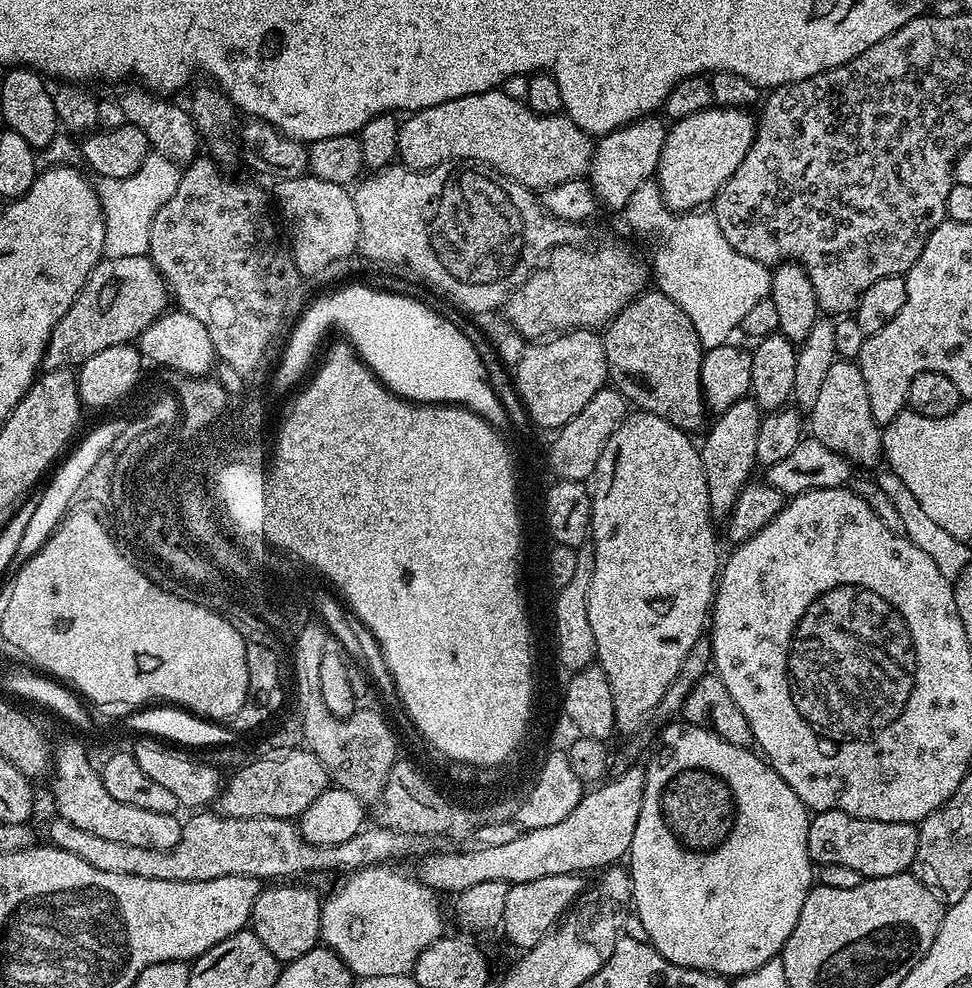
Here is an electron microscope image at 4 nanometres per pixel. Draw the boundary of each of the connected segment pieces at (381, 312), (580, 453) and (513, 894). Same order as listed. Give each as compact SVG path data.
M351 284L337 287L332 290L337 292L320 296L313 304L311 301L296 317L283 341L284 353L272 376L272 384L278 391L288 392L305 379L304 371L313 367L316 347L331 328L337 328L344 335L341 337L355 348L356 355L397 396L432 406L463 406L494 429L509 427L506 406L498 402L480 352L470 346L470 338L466 338L459 323L447 320L442 313L412 296Z
M605 386L586 402L586 406L570 422L555 433L556 441L548 452L548 464L557 473L561 480L579 480L588 482L592 479L592 473L598 466L598 458L614 430L629 415L630 404L624 399L623 394L614 387Z
M554 874L553 876L543 876L542 878L534 878L534 882L522 882L521 884L513 884L506 894L506 910L502 921L502 933L519 950L527 950L532 948L539 940L548 932L555 929L558 921L563 917L564 913L580 899L580 893L585 891L585 877L580 874Z

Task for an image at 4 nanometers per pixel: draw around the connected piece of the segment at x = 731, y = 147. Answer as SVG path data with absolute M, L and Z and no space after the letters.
M719 106L707 108L698 114L690 114L690 118L675 121L668 128L666 146L662 148L662 158L658 162L654 177L666 208L673 213L681 214L711 205L716 195L720 193L720 187L730 178L730 174L734 174L734 170L742 166L742 158L746 158L746 150L750 150L756 137L757 123L757 117L747 108L721 108Z

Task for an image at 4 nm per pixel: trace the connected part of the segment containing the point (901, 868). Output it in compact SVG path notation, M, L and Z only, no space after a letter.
M838 810L818 812L808 822L808 856L820 866L850 866L862 878L893 876L911 869L919 833L917 825L906 822L874 822Z

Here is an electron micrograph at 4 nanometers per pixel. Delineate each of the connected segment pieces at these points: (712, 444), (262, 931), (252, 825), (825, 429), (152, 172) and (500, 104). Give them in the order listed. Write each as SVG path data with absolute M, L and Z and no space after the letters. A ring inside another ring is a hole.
M745 398L734 402L734 406L730 406L730 410L719 413L715 419L712 429L710 429L711 424L707 429L709 432L704 444L699 445L700 461L702 462L702 470L706 474L706 490L710 494L710 510L713 521L724 522L734 510L734 502L738 502L738 494L742 494L742 490L753 479L752 467L757 467L758 464L756 447L758 446L758 426L762 419L762 409L755 400Z
M280 882L261 891L254 902L250 931L281 962L302 958L311 948L321 943L320 905L322 896L308 888L295 888L295 883Z
M200 810L180 826L180 837L172 848L146 848L130 846L126 842L114 842L81 830L74 822L52 818L48 824L47 843L61 848L74 858L82 858L94 870L106 870L106 874L134 874L134 878L154 878L174 882L206 882L227 876L249 876L261 882L280 882L285 878L296 878L302 872L332 872L335 868L359 870L373 866L384 866L403 852L415 848L427 849L427 836L408 836L393 828L383 826L365 827L354 838L338 842L334 846L318 846L304 840L299 827L292 820L273 816L262 818L230 818L210 810Z
M836 359L822 381L822 391L810 409L810 416L811 439L822 442L822 446L830 446L830 450L842 454L853 466L861 464L864 468L872 468L881 463L884 450L882 428L872 413L870 381L862 374L859 363Z
M149 154L142 166L130 178L99 177L95 181L96 197L100 199L104 215L104 256L130 258L147 253L150 242L150 226L154 214L170 202L174 190L178 190L181 169L164 156Z
M503 90L454 98L438 106L423 108L421 112L413 112L405 120L408 121L400 124L396 139L398 160L403 167L418 172L449 162L475 162L517 180L525 188L547 190L562 182L581 179L592 165L593 137L583 132L567 114L537 116L525 101L510 98Z

